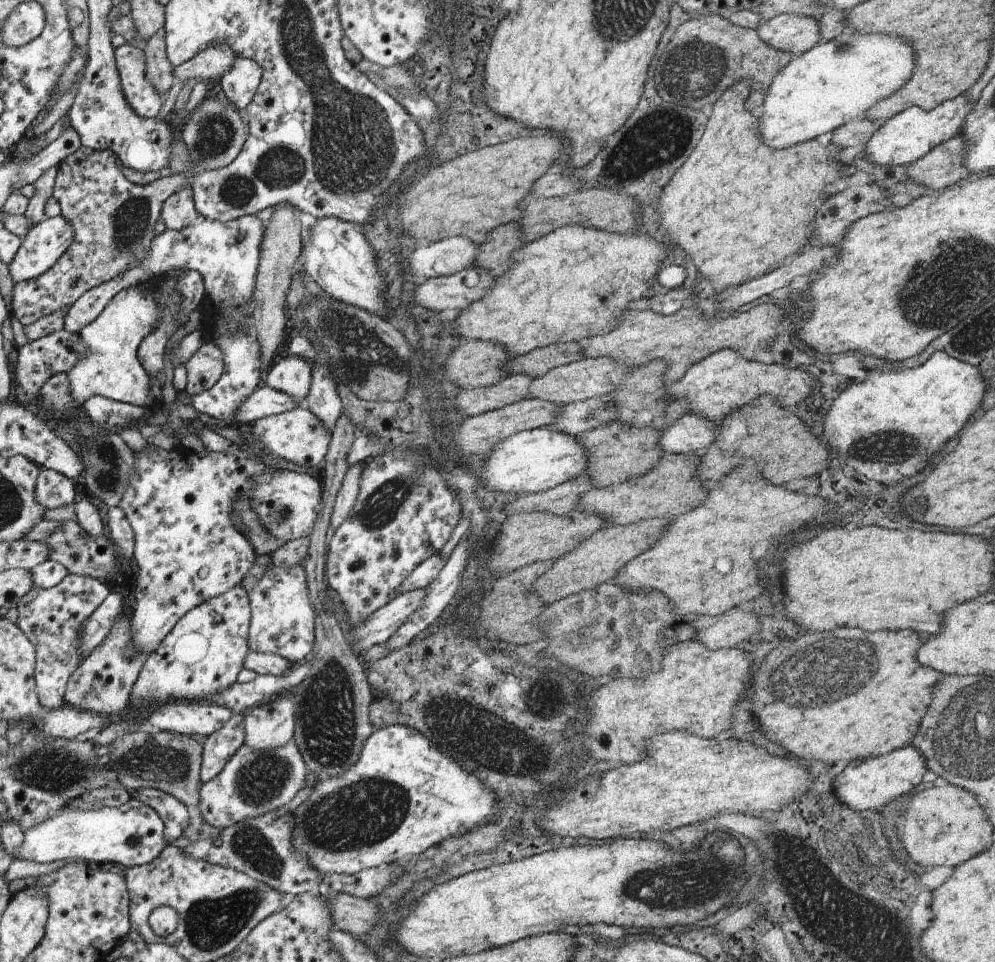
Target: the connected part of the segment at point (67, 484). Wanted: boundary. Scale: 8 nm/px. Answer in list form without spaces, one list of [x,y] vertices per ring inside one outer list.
[[[41,468],[36,486],[38,502],[47,509],[55,509],[74,503],[75,482],[54,469]]]

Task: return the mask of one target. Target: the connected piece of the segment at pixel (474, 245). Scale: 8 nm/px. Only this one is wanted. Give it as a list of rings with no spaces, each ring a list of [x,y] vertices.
[[[457,234],[418,245],[410,258],[410,266],[420,280],[443,277],[472,265],[480,252],[480,243]]]

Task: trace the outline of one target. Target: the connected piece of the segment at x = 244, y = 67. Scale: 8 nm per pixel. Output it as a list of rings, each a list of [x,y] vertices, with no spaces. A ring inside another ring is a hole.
[[[238,57],[230,70],[220,79],[222,97],[237,109],[246,108],[262,82],[262,75],[263,70],[259,62]]]

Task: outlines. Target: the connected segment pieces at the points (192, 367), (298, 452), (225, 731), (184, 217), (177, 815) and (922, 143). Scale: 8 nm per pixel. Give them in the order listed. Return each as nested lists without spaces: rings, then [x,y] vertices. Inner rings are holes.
[[[206,341],[185,365],[187,370],[186,392],[197,395],[212,388],[224,372],[224,355],[221,346]]]
[[[298,406],[294,410],[279,415],[258,419],[248,428],[257,441],[263,442],[265,452],[306,468],[318,466],[325,459],[333,436],[332,430],[327,429],[321,419],[305,406]]]
[[[234,714],[221,729],[207,736],[197,765],[197,777],[203,784],[212,780],[226,766],[227,760],[244,742],[245,730],[241,714]]]
[[[189,186],[184,187],[165,202],[161,217],[167,229],[179,231],[199,221],[200,215],[194,207],[192,194]]]
[[[152,787],[126,789],[134,799],[153,807],[162,818],[165,830],[166,845],[176,839],[185,838],[185,830],[189,826],[189,807],[175,796]]]
[[[962,93],[952,100],[935,106],[931,111],[925,111],[919,106],[904,109],[895,117],[885,121],[872,135],[866,145],[866,158],[882,166],[909,166],[935,146],[962,134],[963,124],[973,106],[965,93]]]

